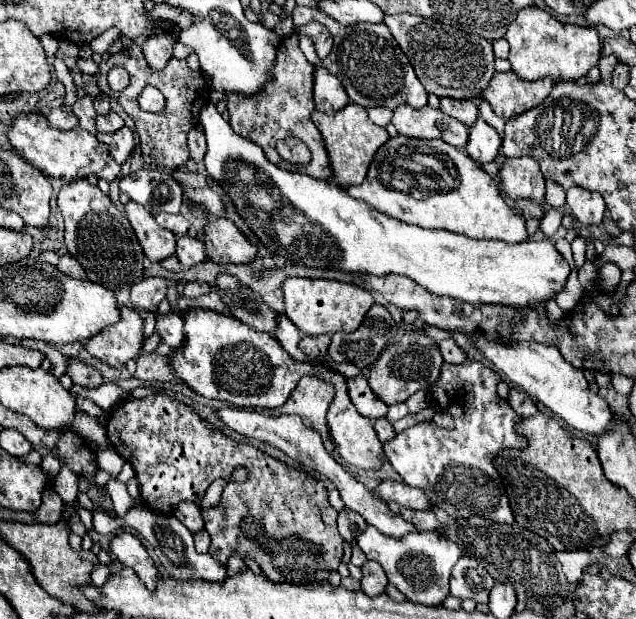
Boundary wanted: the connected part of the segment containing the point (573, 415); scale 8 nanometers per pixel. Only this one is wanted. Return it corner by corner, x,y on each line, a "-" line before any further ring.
473,332
469,340
483,354
483,358
487,358
495,366
499,374
503,374
511,384
515,384
531,398
537,398
537,402
547,406
551,412
559,414
571,428
589,432
595,436
603,434
609,428
613,412
609,410
607,402
599,398
593,390
589,390
583,370
571,368
571,364
567,364
567,360
561,358
559,348
537,344
537,342
491,344
491,340
483,340
479,332

